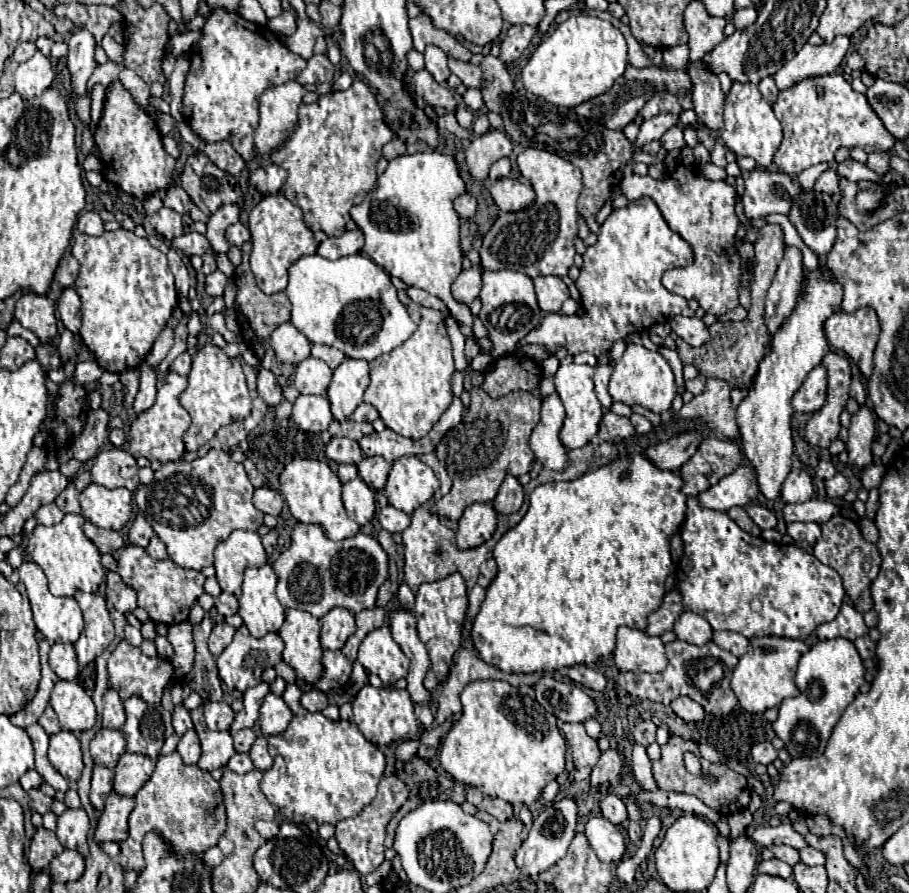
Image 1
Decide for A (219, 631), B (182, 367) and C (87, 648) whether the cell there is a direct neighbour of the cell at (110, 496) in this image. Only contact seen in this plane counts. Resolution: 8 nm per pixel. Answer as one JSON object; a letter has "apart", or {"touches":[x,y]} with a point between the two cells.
{"A":"apart","B":"apart","C":"apart"}

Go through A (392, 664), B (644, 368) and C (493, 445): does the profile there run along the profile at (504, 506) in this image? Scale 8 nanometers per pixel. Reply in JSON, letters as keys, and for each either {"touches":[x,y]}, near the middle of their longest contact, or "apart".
{"A":"apart","B":"apart","C":{"touches":[501,484]}}

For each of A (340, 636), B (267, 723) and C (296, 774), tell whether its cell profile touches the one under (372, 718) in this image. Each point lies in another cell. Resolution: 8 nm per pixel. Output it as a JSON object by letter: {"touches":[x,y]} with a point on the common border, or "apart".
{"A":"apart","B":"apart","C":{"touches":[365,736]}}

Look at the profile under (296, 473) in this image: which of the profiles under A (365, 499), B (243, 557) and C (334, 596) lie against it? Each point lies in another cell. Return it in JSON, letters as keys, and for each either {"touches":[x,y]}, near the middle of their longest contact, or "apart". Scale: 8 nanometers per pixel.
{"A":{"touches":[345,510]},"B":"apart","C":{"touches":[325,532]}}

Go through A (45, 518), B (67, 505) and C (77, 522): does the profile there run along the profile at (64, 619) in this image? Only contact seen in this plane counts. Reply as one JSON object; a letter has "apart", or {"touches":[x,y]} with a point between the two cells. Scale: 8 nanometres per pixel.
{"A":"apart","B":"apart","C":{"touches":[47,580]}}

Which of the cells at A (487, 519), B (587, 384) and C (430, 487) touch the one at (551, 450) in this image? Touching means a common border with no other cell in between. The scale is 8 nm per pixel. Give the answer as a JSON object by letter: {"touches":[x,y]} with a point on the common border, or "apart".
{"A":"apart","B":{"touches":[563,421]},"C":"apart"}

